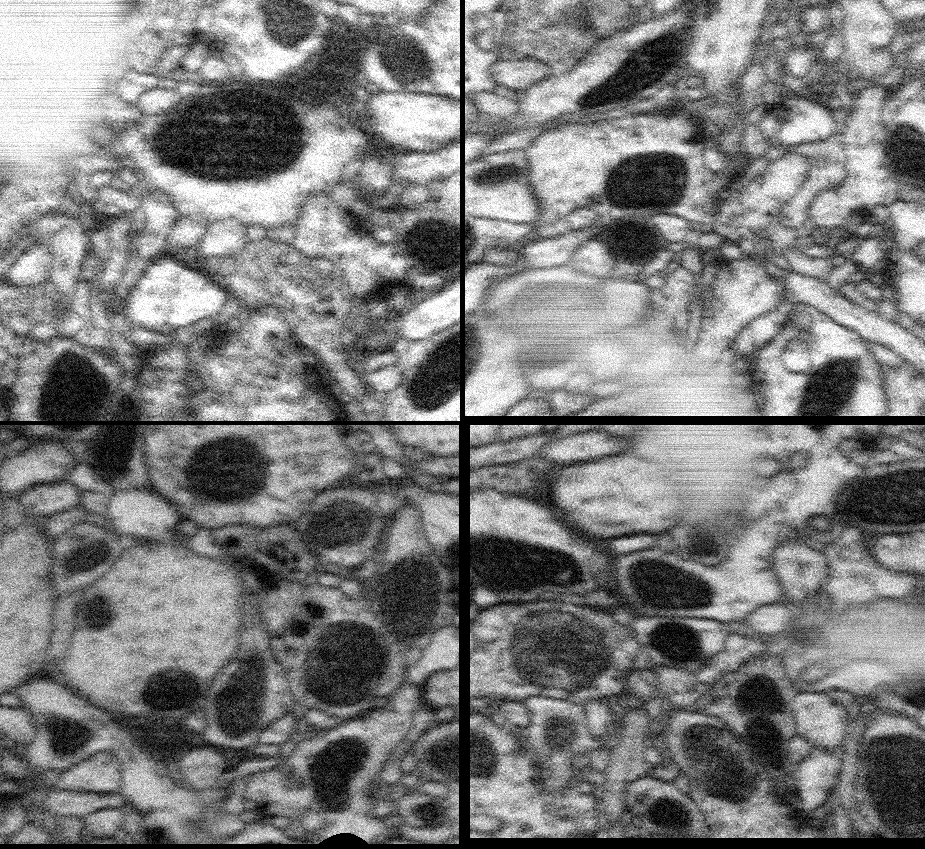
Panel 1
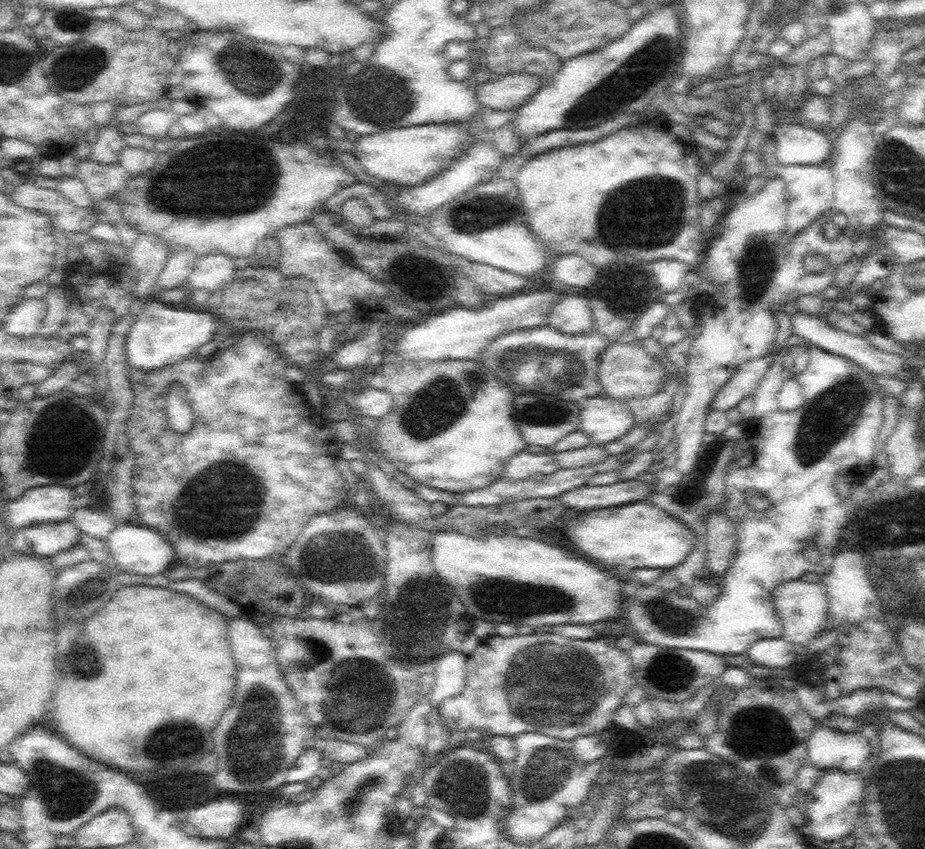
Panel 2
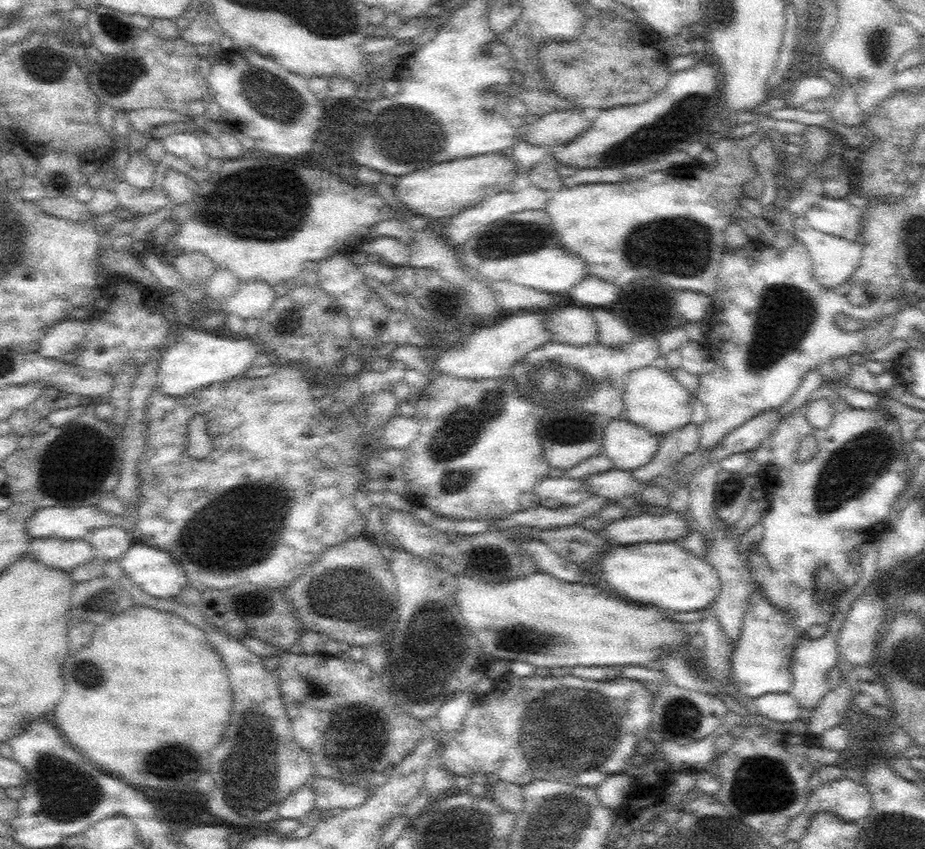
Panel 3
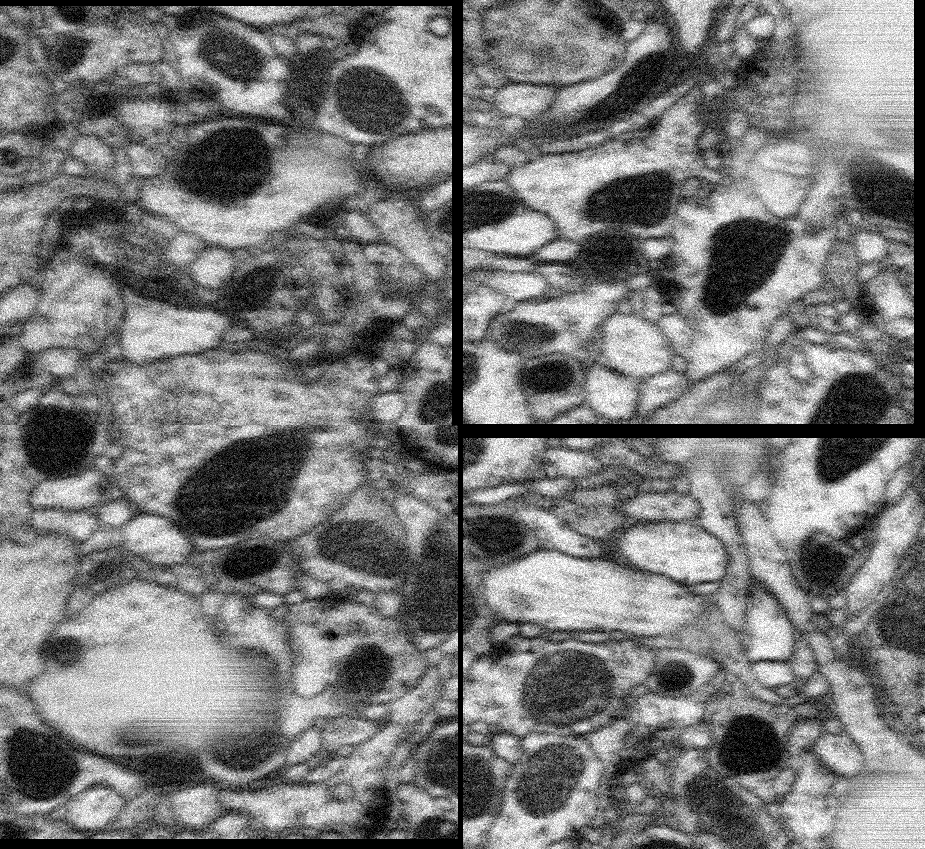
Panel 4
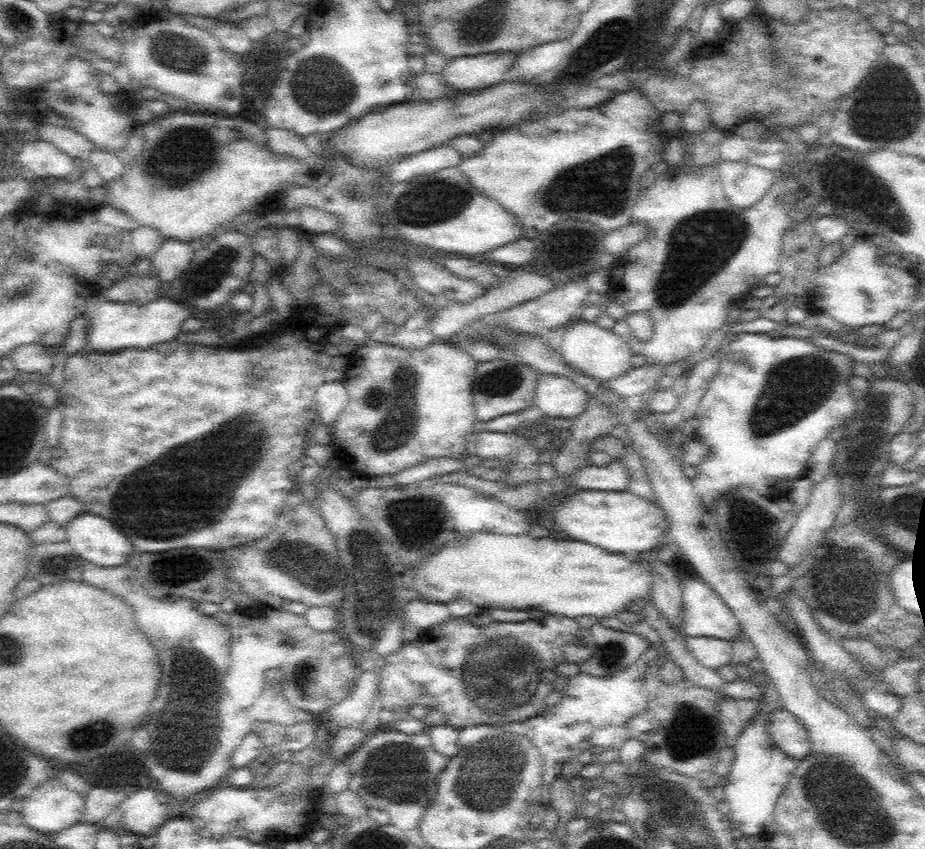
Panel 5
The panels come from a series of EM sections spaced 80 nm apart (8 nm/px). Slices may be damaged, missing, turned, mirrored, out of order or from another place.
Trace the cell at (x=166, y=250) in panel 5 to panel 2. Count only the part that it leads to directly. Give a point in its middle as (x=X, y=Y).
(x=214, y=272)

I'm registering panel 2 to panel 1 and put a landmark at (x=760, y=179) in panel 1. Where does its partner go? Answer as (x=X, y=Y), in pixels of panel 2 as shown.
(x=751, y=207)

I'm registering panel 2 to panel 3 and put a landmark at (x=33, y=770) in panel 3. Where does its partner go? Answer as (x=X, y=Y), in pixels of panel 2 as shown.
(x=27, y=771)

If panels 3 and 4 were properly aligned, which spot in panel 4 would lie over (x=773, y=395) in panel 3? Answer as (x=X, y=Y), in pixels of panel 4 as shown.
(x=742, y=337)

